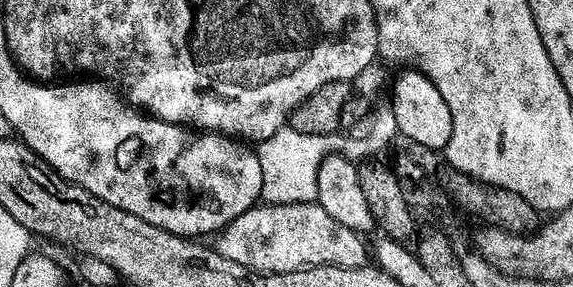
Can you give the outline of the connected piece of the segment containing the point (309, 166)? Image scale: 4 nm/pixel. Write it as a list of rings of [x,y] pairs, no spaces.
[[[290,126],[282,128],[277,134],[260,143],[259,161],[262,166],[262,201],[268,206],[305,205],[319,201],[320,168],[327,157],[334,151],[334,136],[317,136],[301,134]]]

